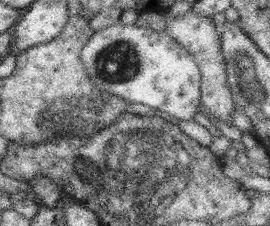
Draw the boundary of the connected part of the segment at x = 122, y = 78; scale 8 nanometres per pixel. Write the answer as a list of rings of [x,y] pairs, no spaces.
[[[119,20],[94,33],[81,51],[93,86],[126,99],[143,103],[170,116],[189,121],[201,103],[201,68],[181,45],[166,32],[137,27]]]

